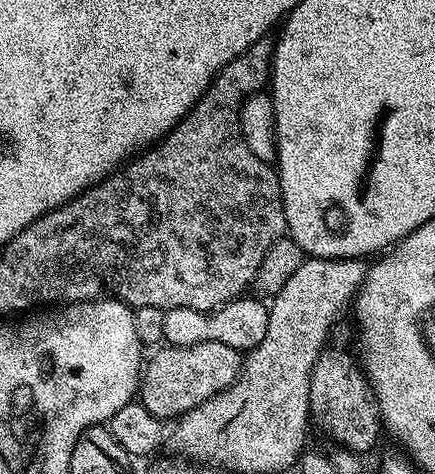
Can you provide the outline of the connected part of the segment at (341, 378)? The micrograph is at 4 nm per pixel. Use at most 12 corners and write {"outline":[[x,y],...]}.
{"outline":[[321,353],[312,419],[334,445],[366,454],[382,435],[363,368]]}

